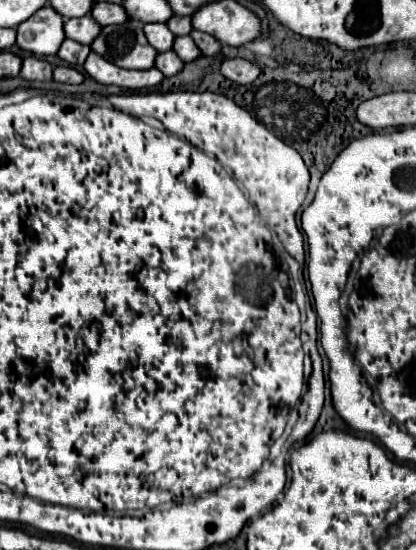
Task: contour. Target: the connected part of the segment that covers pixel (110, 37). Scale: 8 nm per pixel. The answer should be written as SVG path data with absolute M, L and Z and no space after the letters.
M142 23L108 25L90 45L104 59L124 69L152 69L158 51L144 39Z

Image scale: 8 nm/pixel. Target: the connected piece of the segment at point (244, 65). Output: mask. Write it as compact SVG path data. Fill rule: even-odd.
M226 59L222 63L222 73L238 85L248 85L260 77L262 69L248 59Z

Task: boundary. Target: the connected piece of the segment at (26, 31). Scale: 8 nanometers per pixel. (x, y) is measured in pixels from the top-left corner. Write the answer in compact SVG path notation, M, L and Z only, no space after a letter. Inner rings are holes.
M50 5L42 7L32 15L32 19L20 23L16 45L24 51L34 53L36 57L56 55L60 43L64 43L64 17L56 15Z

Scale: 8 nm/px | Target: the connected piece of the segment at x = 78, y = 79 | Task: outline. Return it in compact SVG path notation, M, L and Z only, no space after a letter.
M60 65L54 69L54 81L60 81L60 83L72 83L72 85L80 85L84 81L84 73L80 73L78 69L74 67L68 67L68 65Z

